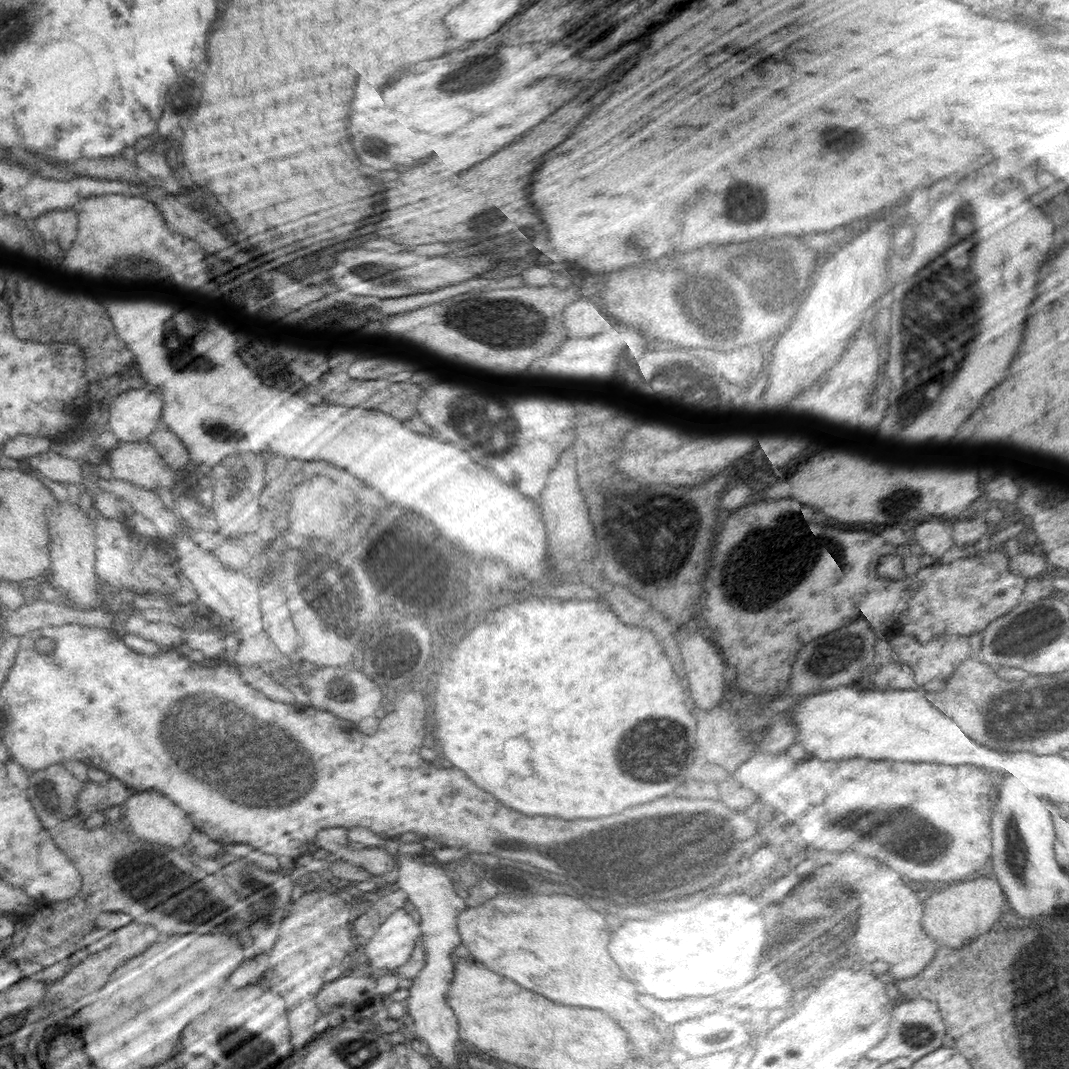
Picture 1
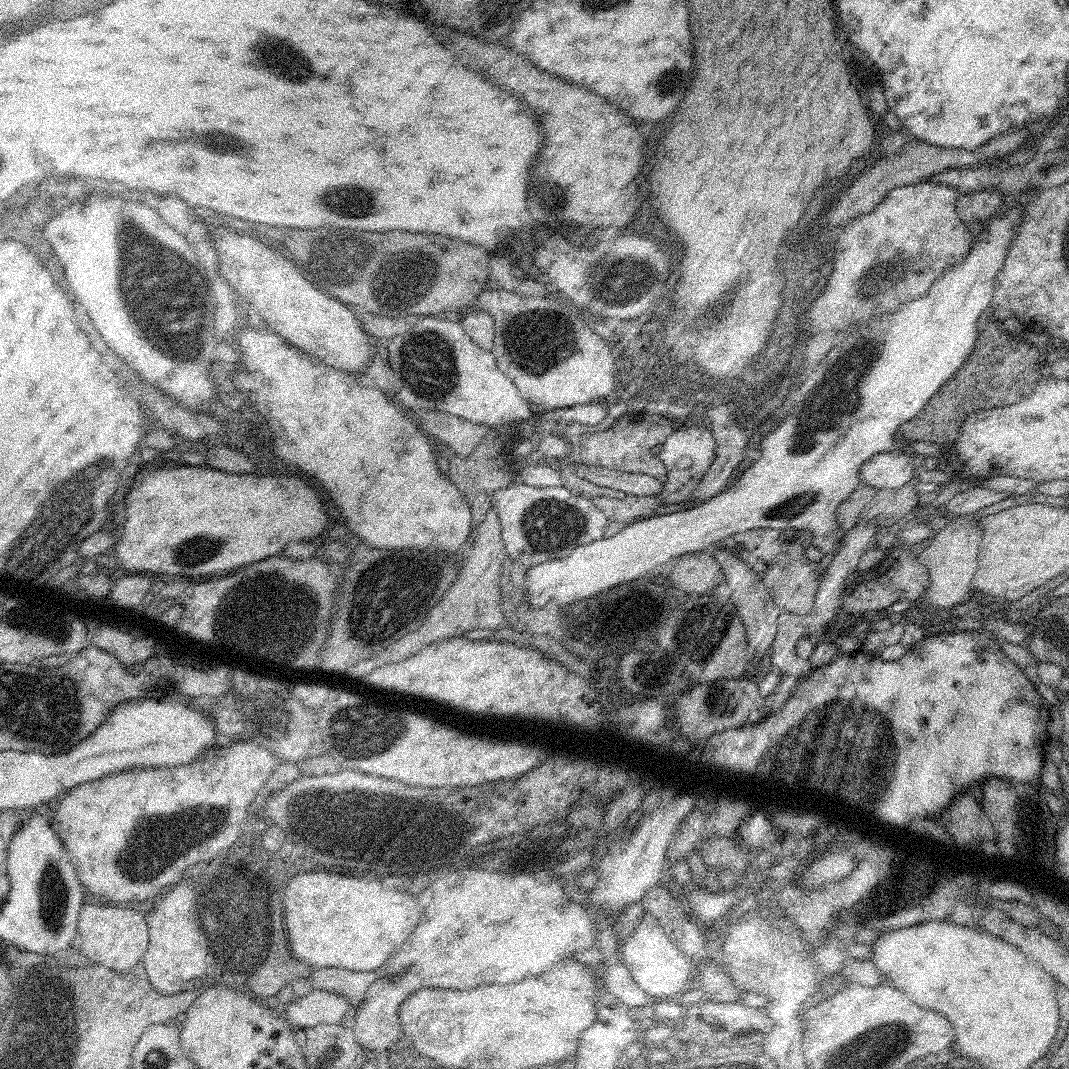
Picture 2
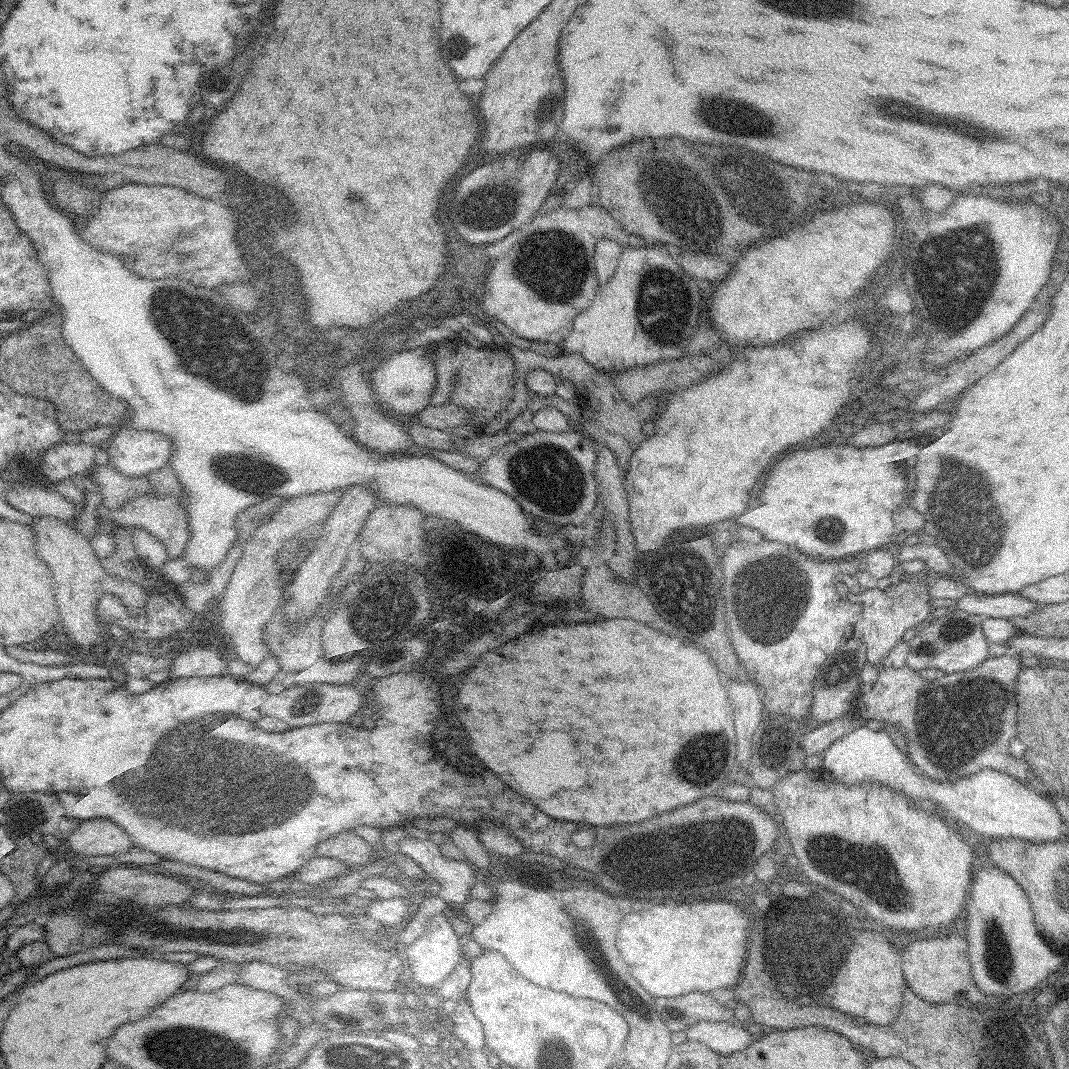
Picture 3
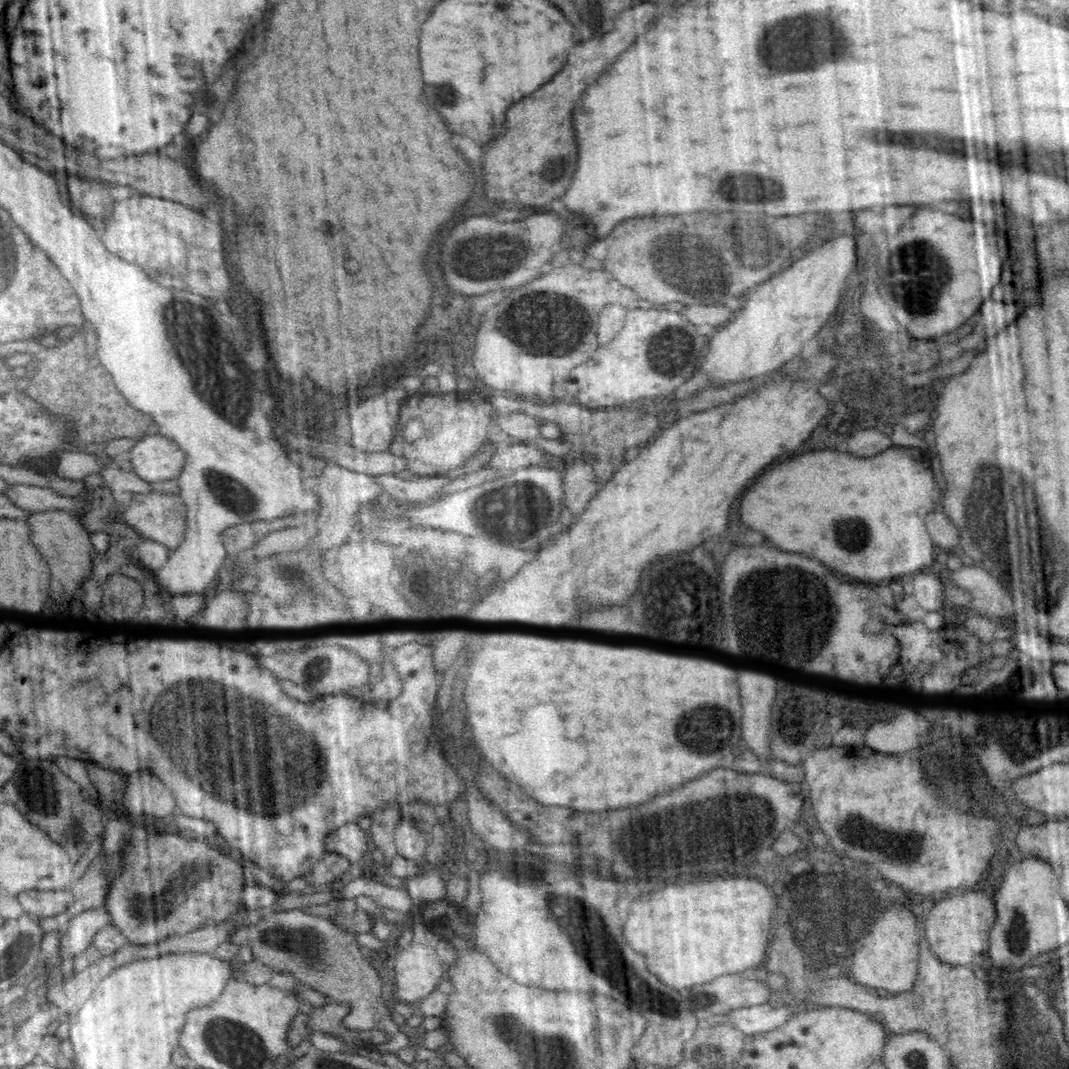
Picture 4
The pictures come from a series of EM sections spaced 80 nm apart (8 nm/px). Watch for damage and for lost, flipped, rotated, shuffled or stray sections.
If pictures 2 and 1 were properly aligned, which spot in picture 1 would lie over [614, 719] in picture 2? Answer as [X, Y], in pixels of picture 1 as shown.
[431, 692]

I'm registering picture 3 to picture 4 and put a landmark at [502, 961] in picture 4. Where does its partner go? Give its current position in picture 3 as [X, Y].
[512, 955]

